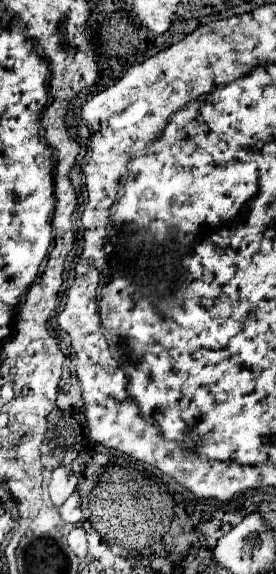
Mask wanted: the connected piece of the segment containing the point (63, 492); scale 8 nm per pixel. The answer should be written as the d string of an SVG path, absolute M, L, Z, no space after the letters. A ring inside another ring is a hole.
M57 468L51 474L51 482L49 482L49 496L53 500L55 506L61 506L73 492L77 486L77 476L69 470L69 468Z

